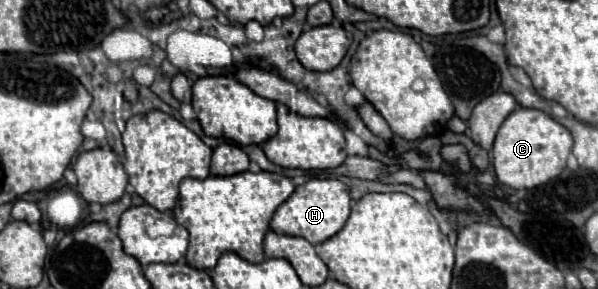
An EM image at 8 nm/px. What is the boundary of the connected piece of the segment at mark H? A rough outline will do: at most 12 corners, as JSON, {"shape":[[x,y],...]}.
{"shape":[[312,178],[278,206],[270,228],[314,246],[350,216],[340,180]]}

